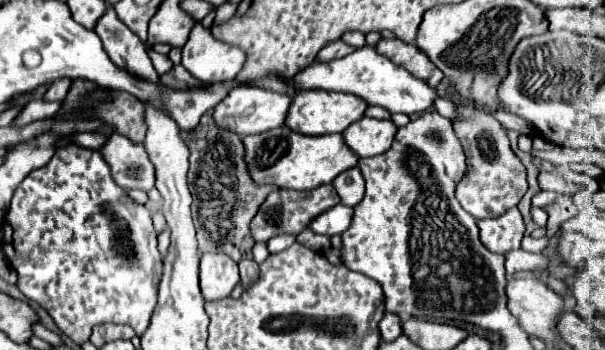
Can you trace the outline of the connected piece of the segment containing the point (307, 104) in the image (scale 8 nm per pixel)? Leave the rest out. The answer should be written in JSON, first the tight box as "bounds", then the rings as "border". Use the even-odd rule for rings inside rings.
{"bounds":[286,90,368,136],"border":[[[304,90],[298,92],[292,98],[292,106],[286,116],[286,126],[300,132],[300,134],[310,134],[310,136],[320,136],[320,134],[334,134],[334,132],[344,132],[352,122],[358,122],[368,104],[362,98],[356,98],[354,94],[344,94],[344,92],[326,92],[326,90]]]}

